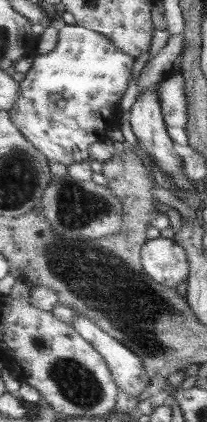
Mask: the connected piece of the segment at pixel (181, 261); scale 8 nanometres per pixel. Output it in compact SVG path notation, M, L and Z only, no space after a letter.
M153 238L145 242L141 252L148 276L169 288L176 288L190 277L190 262L183 246L174 238Z

